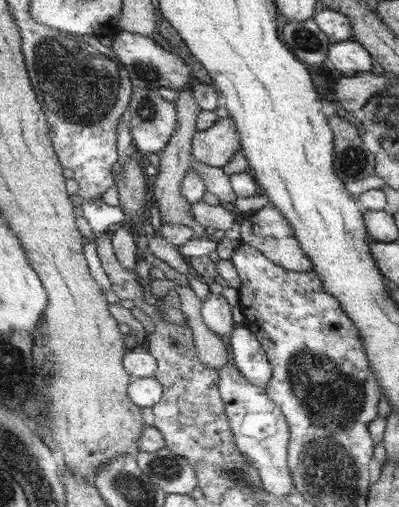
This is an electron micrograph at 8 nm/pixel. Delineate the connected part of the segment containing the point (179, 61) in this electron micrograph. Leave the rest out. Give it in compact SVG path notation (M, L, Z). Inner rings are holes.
M117 31L111 49L115 49L119 61L130 70L130 77L136 87L156 90L160 87L169 87L179 91L187 87L187 84L191 84L191 79L194 79L191 66L183 57L179 57L173 51L167 51L155 39L145 37L143 34Z

